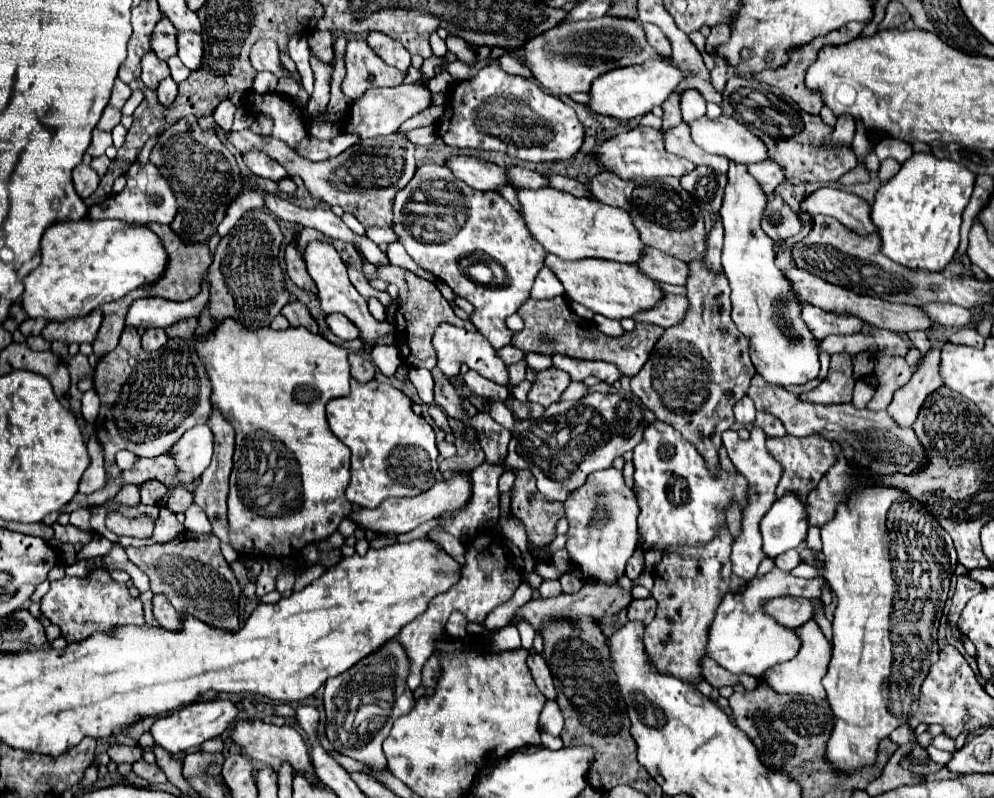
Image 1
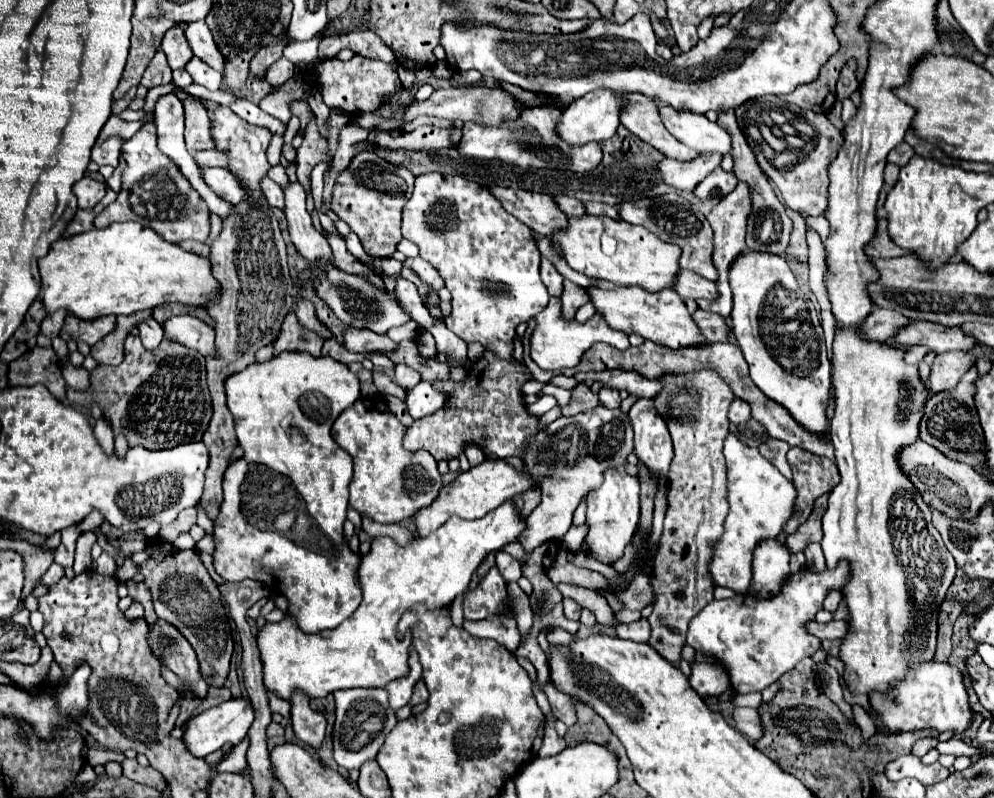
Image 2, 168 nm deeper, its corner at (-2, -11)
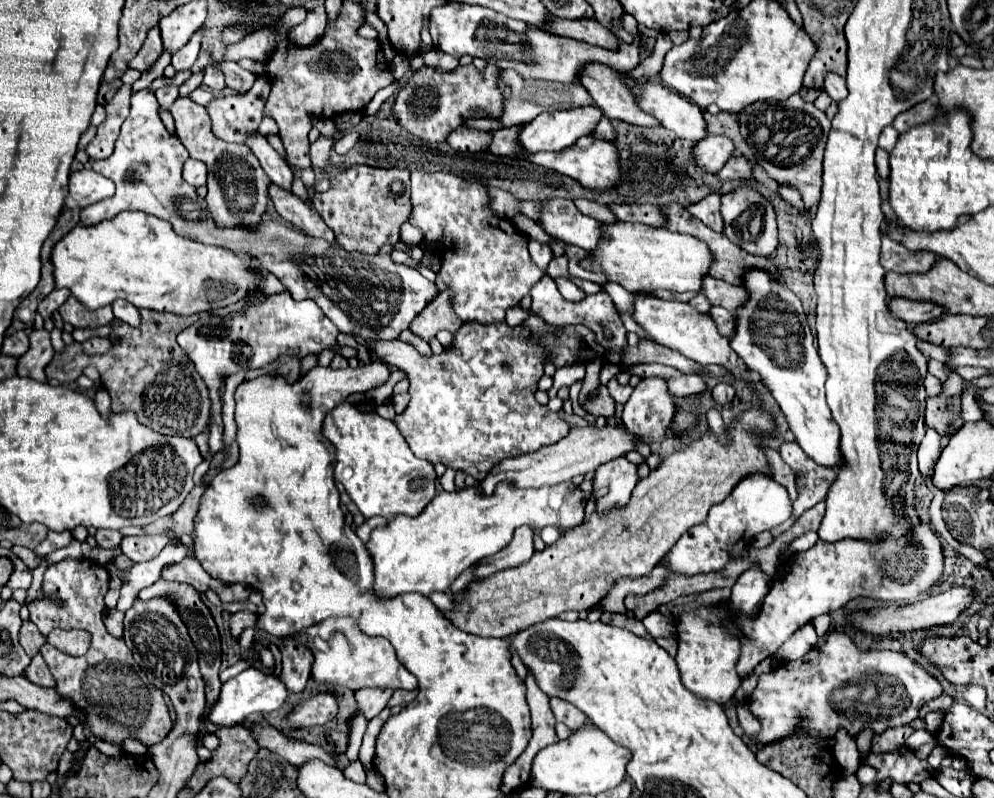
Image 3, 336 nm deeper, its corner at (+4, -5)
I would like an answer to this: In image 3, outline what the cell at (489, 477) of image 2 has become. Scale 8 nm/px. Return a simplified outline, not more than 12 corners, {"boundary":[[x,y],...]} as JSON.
{"boundary":[[615,425],[571,427],[521,459],[505,459],[481,487],[563,483],[635,451]]}

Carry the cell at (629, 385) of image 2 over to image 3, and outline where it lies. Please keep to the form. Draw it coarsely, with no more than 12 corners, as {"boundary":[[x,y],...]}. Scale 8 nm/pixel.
{"boundary":[[673,369],[667,377],[677,399],[699,395],[707,389],[701,375]]}

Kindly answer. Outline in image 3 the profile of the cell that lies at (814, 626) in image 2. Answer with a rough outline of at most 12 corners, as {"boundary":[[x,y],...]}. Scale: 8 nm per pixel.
{"boundary":[[953,587],[915,605],[853,613],[869,633],[951,625],[971,607],[975,591]]}

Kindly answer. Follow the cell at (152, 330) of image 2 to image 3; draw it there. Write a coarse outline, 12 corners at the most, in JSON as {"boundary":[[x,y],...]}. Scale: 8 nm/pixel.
{"boundary":[[115,299],[111,307],[117,319],[137,327],[141,323],[135,305]]}

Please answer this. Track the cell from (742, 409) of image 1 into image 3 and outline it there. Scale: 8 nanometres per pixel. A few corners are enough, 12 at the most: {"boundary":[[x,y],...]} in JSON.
{"boundary":[[727,381],[713,387],[713,399],[719,405],[731,403],[735,389]]}

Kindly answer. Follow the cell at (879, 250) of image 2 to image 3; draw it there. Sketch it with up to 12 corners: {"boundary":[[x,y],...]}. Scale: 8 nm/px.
{"boundary":[[883,235],[881,265],[901,275],[927,273],[939,257],[911,253]]}

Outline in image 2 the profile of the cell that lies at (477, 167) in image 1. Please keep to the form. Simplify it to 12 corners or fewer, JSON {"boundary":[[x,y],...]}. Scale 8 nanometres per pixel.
{"boundary":[[489,187],[519,221],[541,235],[565,227],[551,195]]}

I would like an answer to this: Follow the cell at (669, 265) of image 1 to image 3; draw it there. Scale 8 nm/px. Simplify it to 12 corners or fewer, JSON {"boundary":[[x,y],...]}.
{"boundary":[[703,279],[711,305],[735,311],[749,301],[743,287]]}

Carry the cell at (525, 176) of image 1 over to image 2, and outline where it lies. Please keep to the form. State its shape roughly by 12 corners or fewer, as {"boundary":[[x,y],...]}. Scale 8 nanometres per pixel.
{"boundary":[[557,195],[557,207],[567,215],[585,215],[581,201]]}

